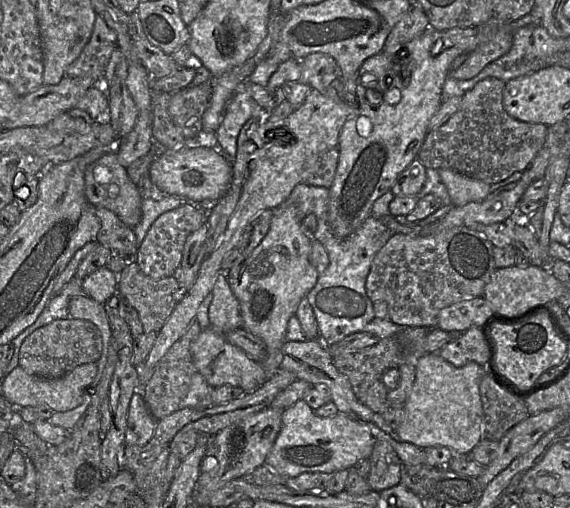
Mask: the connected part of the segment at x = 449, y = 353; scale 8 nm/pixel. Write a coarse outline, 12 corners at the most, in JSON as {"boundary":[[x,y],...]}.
{"boundary":[[479,327],[469,328],[437,353],[456,367],[485,366],[488,347]]}

